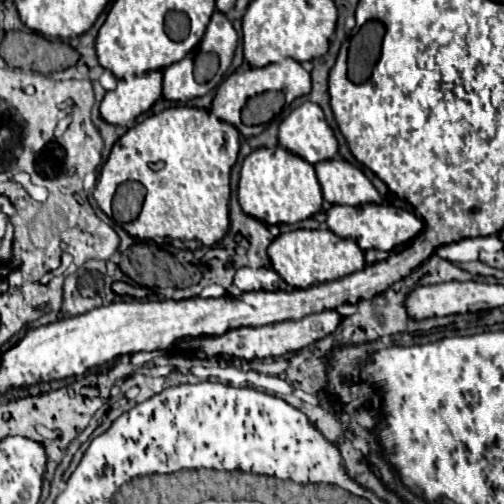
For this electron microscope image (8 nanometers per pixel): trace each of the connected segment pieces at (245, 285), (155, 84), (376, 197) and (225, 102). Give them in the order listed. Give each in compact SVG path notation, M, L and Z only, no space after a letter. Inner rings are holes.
M240 268L234 276L234 284L244 290L280 290L282 278L274 268Z
M152 70L148 74L118 80L118 86L106 92L100 114L110 124L130 124L144 114L162 96L162 72Z
M336 156L324 162L318 162L316 176L322 186L324 200L330 204L382 204L382 196L372 186L372 182L364 176L364 172L344 158Z
M286 58L284 62L280 64L268 64L264 68L246 68L246 70L236 70L232 72L216 90L216 96L212 100L212 110L210 114L224 120L224 122L230 122L234 124L242 136L254 136L254 126L244 126L242 120L240 120L240 110L242 106L246 104L248 98L252 98L254 94L260 94L260 92L266 92L266 90L282 90L284 96L286 96L286 102L290 104L294 98L300 98L304 94L310 92L310 72L306 72L300 62L292 60L292 58Z

